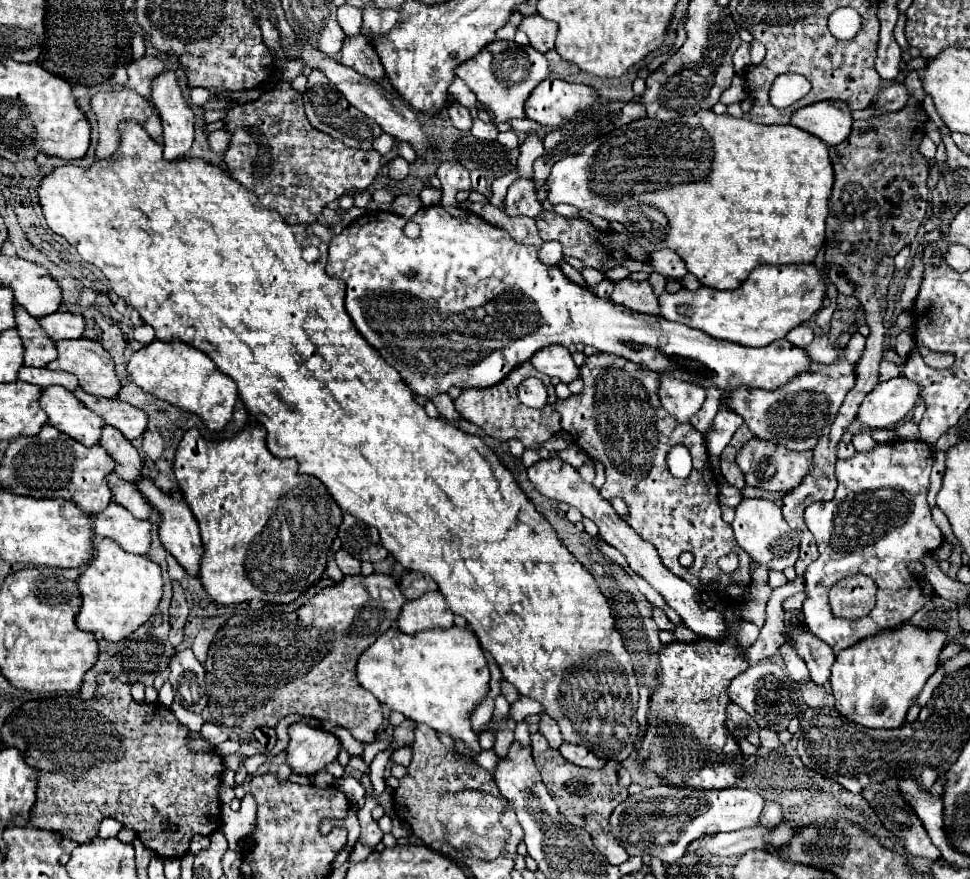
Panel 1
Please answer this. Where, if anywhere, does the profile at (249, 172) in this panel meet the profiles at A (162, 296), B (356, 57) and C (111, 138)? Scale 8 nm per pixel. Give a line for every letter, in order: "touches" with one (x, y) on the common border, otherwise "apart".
A: touches (262, 204)
B: apart
C: apart

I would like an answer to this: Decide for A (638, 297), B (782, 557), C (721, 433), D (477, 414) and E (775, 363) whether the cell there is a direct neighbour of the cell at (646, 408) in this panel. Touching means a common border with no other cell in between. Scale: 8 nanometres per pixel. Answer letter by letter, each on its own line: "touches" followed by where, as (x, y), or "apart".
A: apart
B: touches (739, 546)
C: touches (707, 448)
D: touches (558, 414)
E: touches (610, 353)

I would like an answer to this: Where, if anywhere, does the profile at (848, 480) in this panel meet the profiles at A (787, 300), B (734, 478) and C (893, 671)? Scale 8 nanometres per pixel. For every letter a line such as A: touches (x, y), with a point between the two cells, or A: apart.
A: apart
B: apart
C: touches (857, 642)

